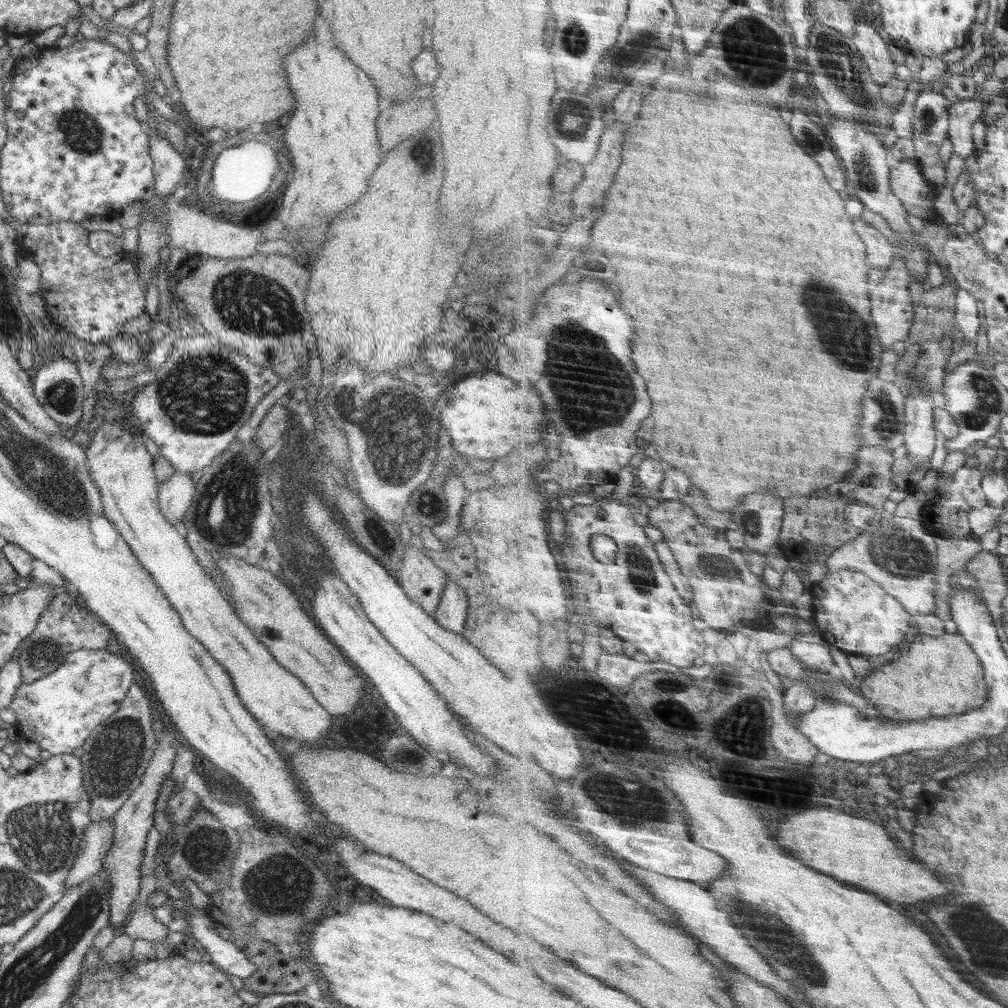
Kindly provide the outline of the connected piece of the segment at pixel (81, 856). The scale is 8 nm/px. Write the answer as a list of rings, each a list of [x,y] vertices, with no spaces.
[[[113,819],[91,821],[84,831],[78,854],[68,872],[64,892],[82,881],[92,879],[92,876],[102,869],[112,842],[114,842]]]

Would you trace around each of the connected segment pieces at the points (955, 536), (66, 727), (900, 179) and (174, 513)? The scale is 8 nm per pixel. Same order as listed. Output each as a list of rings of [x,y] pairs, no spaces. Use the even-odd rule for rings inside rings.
[[[945,466],[937,470],[939,475],[938,480],[934,486],[936,489],[933,499],[930,499],[929,503],[926,505],[926,510],[923,513],[925,524],[928,525],[931,530],[934,532],[934,536],[946,538],[948,540],[964,540],[972,537],[974,535],[974,529],[971,526],[971,512],[976,508],[984,508],[984,506],[989,504],[987,494],[983,490],[983,481],[985,480],[984,471],[985,466],[979,466],[976,468],[970,468],[970,466],[964,466],[960,468],[954,475],[952,475],[951,480],[945,480],[944,472]],[[942,486],[946,486],[946,495],[942,496],[942,493],[939,493],[939,490]]]
[[[81,648],[68,653],[64,663],[48,676],[35,680],[32,684],[22,683],[16,689],[9,707],[16,713],[15,725],[19,736],[38,743],[42,750],[48,750],[52,755],[72,754],[74,748],[80,748],[84,744],[94,728],[99,728],[103,720],[118,710],[134,682],[133,678],[130,658],[122,652],[112,654],[107,649]]]
[[[916,158],[902,160],[902,164],[894,168],[891,174],[891,183],[892,189],[911,214],[926,222],[941,220],[936,205],[941,191],[926,180]]]
[[[175,471],[165,482],[158,484],[159,495],[159,509],[161,514],[172,524],[175,528],[178,527],[178,532],[184,538],[187,538],[187,531],[184,528],[183,519],[192,503],[195,492],[195,484],[192,482],[192,473]]]

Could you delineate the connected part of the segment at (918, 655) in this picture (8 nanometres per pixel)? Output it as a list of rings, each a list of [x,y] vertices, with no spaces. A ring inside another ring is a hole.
[[[960,632],[942,636],[916,633],[911,640],[916,642],[910,656],[880,665],[862,683],[862,692],[870,700],[870,706],[874,706],[885,718],[915,721],[932,719],[934,712],[936,716],[964,715],[972,708],[986,704],[990,696],[986,668],[983,660],[978,658],[979,653],[964,635]]]

